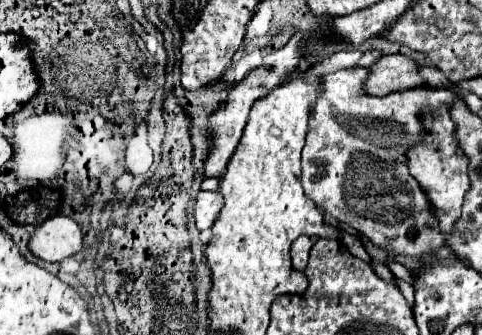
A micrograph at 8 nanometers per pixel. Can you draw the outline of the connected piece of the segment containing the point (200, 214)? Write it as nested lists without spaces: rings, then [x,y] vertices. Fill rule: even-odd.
[[[199,192],[195,202],[195,224],[199,230],[213,226],[213,218],[221,212],[221,192]]]

